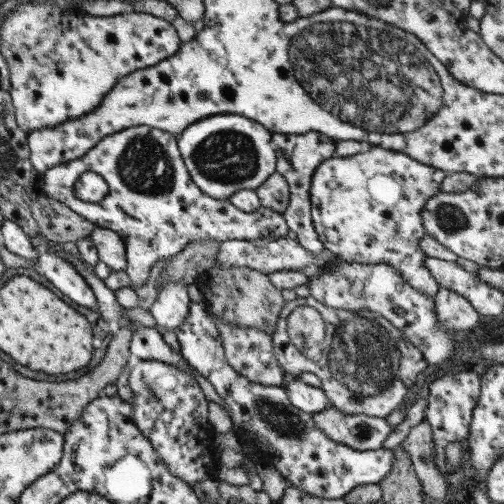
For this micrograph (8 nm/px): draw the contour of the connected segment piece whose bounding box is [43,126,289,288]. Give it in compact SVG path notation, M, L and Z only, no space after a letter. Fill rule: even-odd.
M134 126L112 133L102 138L82 157L50 168L44 173L43 178L45 182L43 195L66 204L84 219L88 219L98 227L113 230L123 238L124 245L126 245L126 261L128 262L128 266L124 270L129 276L132 288L142 287L143 284L146 284L154 263L176 256L188 244L196 240L222 242L232 239L260 239L262 236L276 239L286 237L289 230L282 213L262 206L254 212L242 212L229 199L216 200L202 192L202 189L194 184L184 164L177 146L177 136L153 127ZM88 171L102 176L110 188L110 191L97 204L82 202L82 200L78 200L77 196L74 196L76 181L84 172Z

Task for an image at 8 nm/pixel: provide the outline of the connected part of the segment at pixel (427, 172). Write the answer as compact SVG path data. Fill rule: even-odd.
M371 147L366 152L358 152L358 154L354 154L354 156L334 156L332 158L328 158L328 160L322 160L322 164L318 164L318 168L315 168L314 174L312 174L312 182L309 190L311 217L314 228L326 250L330 251L340 259L349 262L356 262L357 264L390 265L390 267L398 269L398 273L402 274L402 277L406 279L406 283L410 283L412 287L417 288L418 291L422 291L422 293L426 295L434 296L438 292L440 284L436 282L436 279L432 276L428 267L426 267L427 257L425 256L424 251L420 249L420 239L427 233L422 222L422 209L426 206L426 201L428 201L428 199L440 192L440 184L442 184L442 180L444 180L446 175L447 173L439 168L422 164L401 152L386 150L382 147Z

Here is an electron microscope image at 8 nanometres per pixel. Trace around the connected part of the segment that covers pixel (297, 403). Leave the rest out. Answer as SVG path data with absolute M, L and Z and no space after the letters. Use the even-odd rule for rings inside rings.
M288 377L283 386L289 402L302 412L311 415L328 407L325 392L319 387L304 383L300 378Z

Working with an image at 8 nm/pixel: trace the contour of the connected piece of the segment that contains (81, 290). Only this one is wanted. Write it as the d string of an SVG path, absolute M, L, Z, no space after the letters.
M46 248L39 250L38 254L38 271L52 282L52 286L56 286L64 296L68 296L76 304L84 308L96 309L95 292L84 280L84 276L78 272L76 266L69 264L65 259Z

